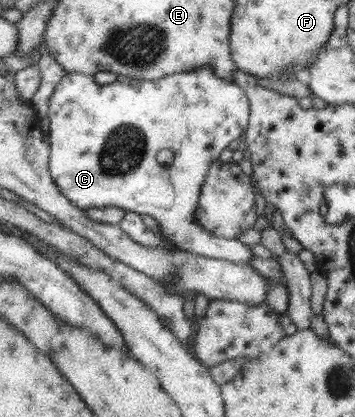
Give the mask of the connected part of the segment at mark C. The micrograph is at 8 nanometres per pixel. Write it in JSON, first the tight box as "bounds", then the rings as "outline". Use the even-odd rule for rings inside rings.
{"bounds":[47,67,252,264],"outline":[[[207,67],[199,68],[195,71],[180,72],[170,76],[162,77],[160,80],[122,80],[118,79],[112,84],[101,85],[91,75],[85,75],[82,73],[66,73],[63,79],[56,84],[54,92],[49,100],[49,109],[47,112],[49,130],[49,170],[52,176],[52,181],[57,183],[60,192],[76,207],[82,210],[90,210],[90,208],[99,207],[119,207],[128,213],[135,213],[140,216],[147,215],[154,218],[158,223],[161,233],[170,241],[182,250],[196,253],[200,256],[207,256],[208,258],[229,260],[236,264],[249,264],[252,258],[252,251],[250,246],[242,243],[236,239],[229,239],[219,236],[214,236],[211,232],[204,230],[200,225],[196,224],[194,220],[194,214],[196,213],[196,207],[198,207],[198,201],[200,198],[200,189],[204,185],[206,175],[210,170],[210,166],[219,161],[222,150],[228,148],[232,140],[236,140],[242,136],[249,123],[249,100],[246,93],[240,88],[234,81],[224,80],[217,77],[213,70]],[[161,150],[170,150],[174,154],[174,160],[170,166],[162,166],[158,164],[156,155]]]}

